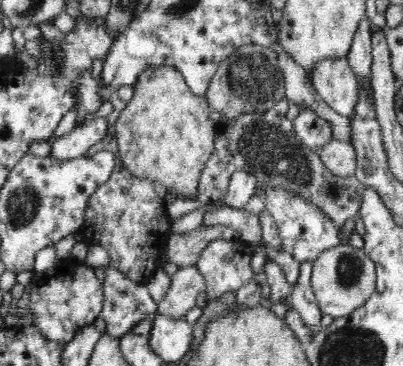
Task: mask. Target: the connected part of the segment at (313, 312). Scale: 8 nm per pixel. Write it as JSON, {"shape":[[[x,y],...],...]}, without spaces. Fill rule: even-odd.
{"shape":[[[313,261],[300,263],[300,275],[297,279],[297,284],[293,286],[289,301],[291,307],[301,315],[301,321],[305,322],[307,327],[317,330],[319,329],[319,322],[323,314],[318,307],[317,299],[312,290],[312,268]]]}

